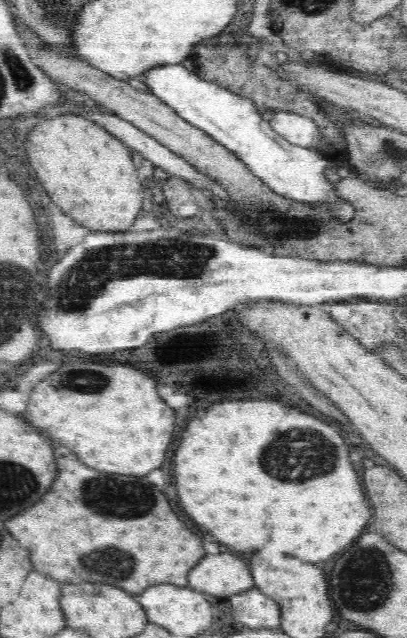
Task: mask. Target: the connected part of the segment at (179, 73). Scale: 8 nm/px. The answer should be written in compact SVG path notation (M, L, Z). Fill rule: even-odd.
M182 63L155 66L143 75L152 95L231 150L276 194L308 205L330 203L332 213L336 213L340 223L347 223L352 218L354 207L347 200L335 196L334 182L324 177L324 170L333 163L316 151L290 144L282 138L262 117L254 101L241 98L211 80L202 79Z

